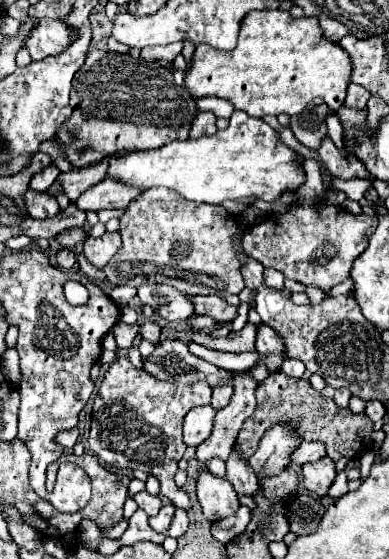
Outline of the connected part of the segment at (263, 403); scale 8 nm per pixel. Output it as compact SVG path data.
M275 371L261 385L257 385L255 397L257 407L253 415L245 419L241 437L237 437L239 451L245 459L249 459L253 451L257 451L261 435L267 431L267 427L273 427L273 423L289 423L297 427L297 431L301 431L301 437L307 441L323 441L327 445L327 457L333 461L339 461L341 457L359 459L363 453L373 449L371 419L365 413L351 413L349 409L337 407L333 399L321 397L321 393L315 391L307 379L293 379L283 371Z

